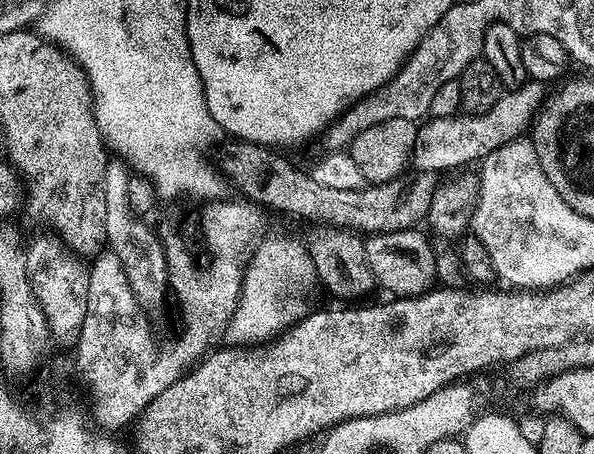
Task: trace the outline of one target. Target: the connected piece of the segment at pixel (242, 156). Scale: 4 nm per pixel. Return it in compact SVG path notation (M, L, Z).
M245 142L237 146L234 180L240 187L246 188L245 195L251 201L260 206L271 204L276 211L287 212L290 216L315 220L313 223L318 226L348 228L359 234L417 229L418 223L429 217L432 200L440 185L439 173L418 172L414 181L399 178L387 184L370 184L363 189L336 190L336 186L316 182L309 171L301 172L296 165L289 164L281 151Z

